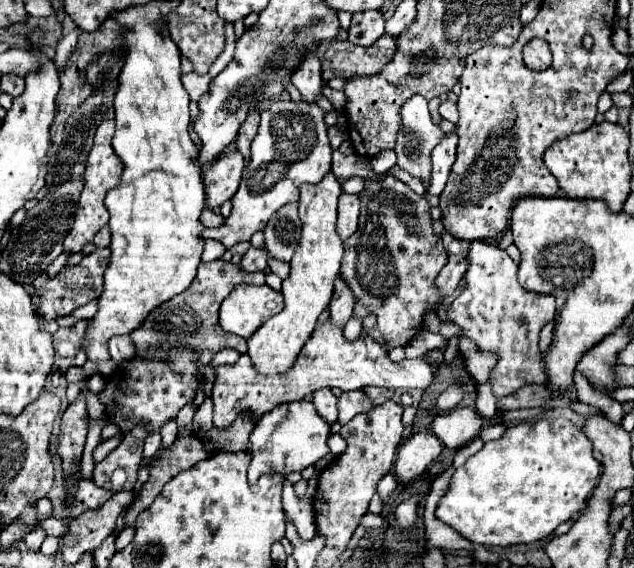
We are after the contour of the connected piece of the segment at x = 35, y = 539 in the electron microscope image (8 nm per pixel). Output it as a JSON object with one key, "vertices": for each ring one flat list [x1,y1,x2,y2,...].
{"vertices":[[32,530,30,534,26,534,24,542,28,546,28,550,40,550,40,544,44,542,46,534,42,534,42,530]]}

